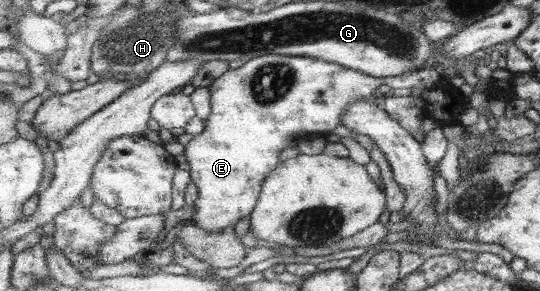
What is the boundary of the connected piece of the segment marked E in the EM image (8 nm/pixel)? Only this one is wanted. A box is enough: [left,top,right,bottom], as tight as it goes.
[184,54,440,232]

